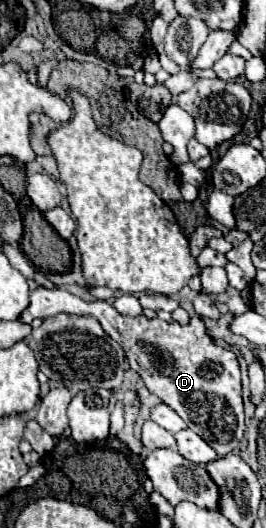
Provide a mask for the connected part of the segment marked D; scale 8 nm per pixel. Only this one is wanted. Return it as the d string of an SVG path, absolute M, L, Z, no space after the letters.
M37 288L31 292L31 304L29 308L23 312L21 320L23 322L31 322L35 318L49 318L55 314L71 314L71 316L93 316L99 320L99 324L103 326L103 330L121 344L121 348L125 350L131 368L145 380L149 392L153 392L155 396L159 396L167 406L171 406L185 422L187 426L199 434L219 456L231 454L245 432L245 422L243 422L243 398L241 398L241 372L239 372L239 362L235 352L217 346L211 336L207 334L207 328L203 324L201 318L191 318L191 322L187 326L181 326L177 322L163 322L159 318L145 318L145 316L121 316L109 302L105 300L83 300L79 296L73 296L67 290L55 288L55 290L47 290L47 288Z

